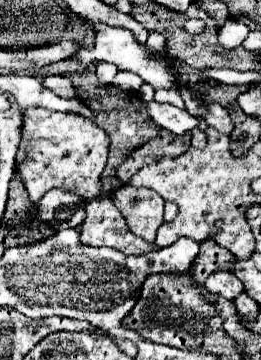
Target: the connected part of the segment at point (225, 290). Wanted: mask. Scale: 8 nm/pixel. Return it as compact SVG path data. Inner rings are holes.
M218 270L216 274L210 274L204 288L210 290L212 294L220 294L228 300L234 300L244 290L242 282L238 282L238 278L228 270Z

